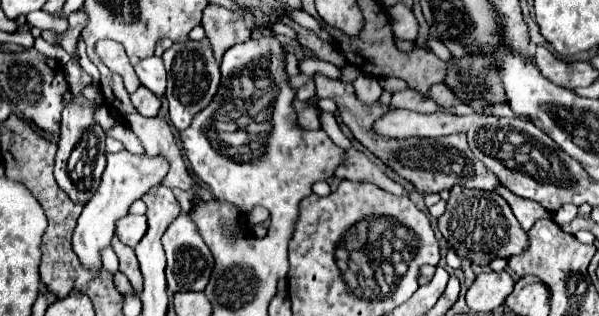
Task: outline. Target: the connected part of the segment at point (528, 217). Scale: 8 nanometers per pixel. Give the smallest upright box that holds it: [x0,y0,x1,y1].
[495,186,549,232]

